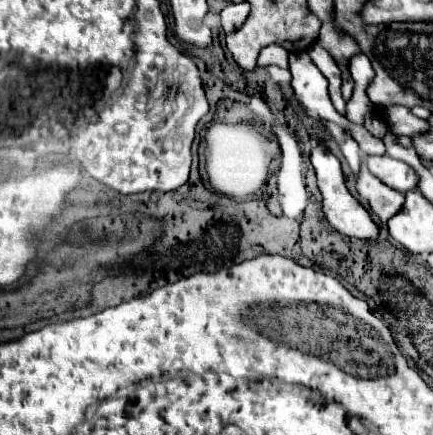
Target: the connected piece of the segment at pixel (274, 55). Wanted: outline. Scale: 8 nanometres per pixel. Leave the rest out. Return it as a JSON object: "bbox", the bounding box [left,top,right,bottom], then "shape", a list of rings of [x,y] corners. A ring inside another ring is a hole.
{"bbox":[258,45,288,69],"shape":[[[268,45],[260,51],[258,57],[258,65],[266,67],[266,65],[278,65],[282,69],[288,69],[288,51],[282,45]]]}

